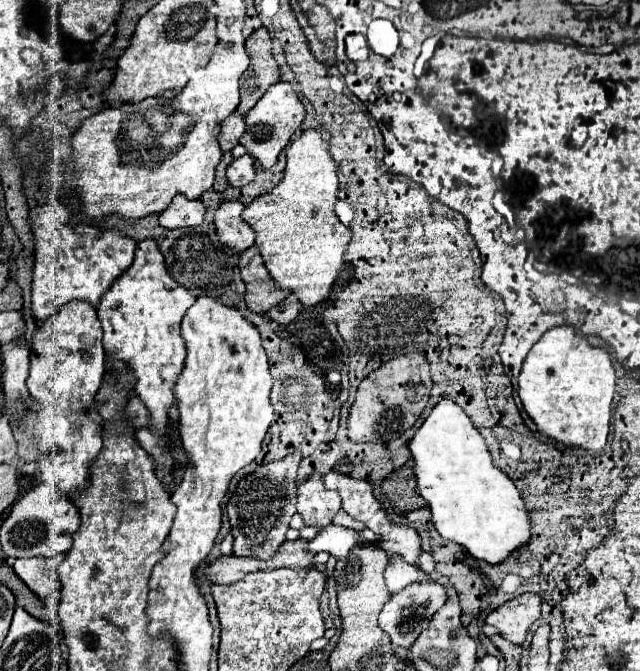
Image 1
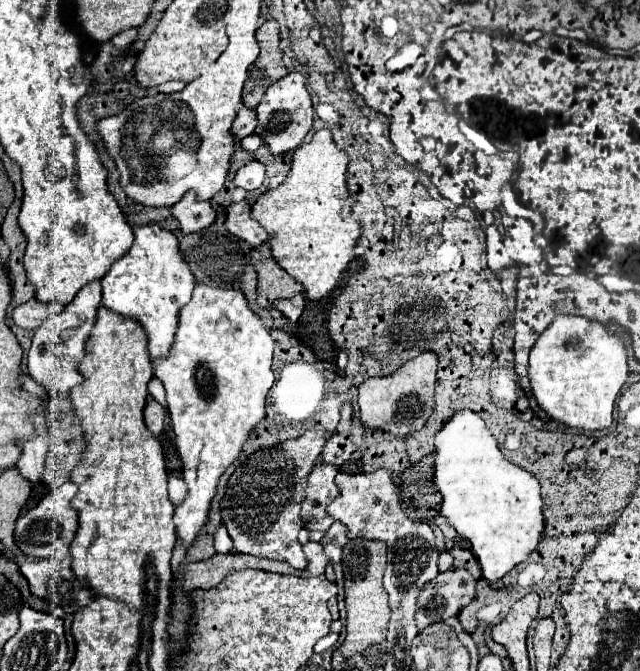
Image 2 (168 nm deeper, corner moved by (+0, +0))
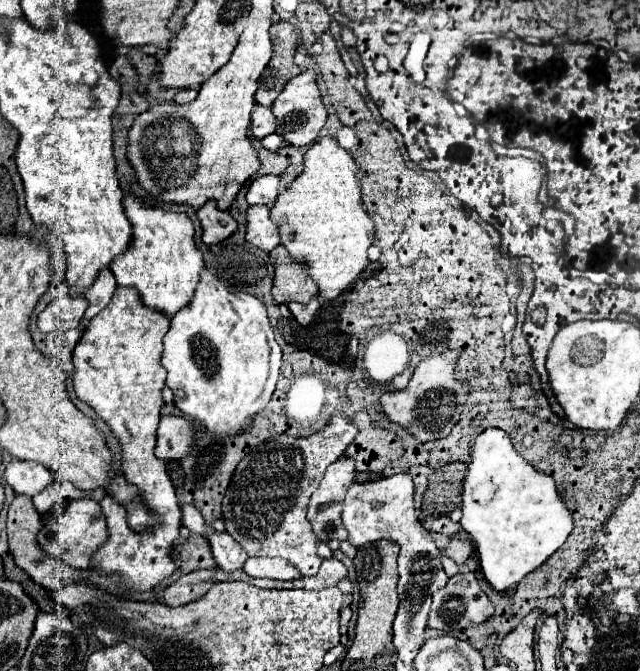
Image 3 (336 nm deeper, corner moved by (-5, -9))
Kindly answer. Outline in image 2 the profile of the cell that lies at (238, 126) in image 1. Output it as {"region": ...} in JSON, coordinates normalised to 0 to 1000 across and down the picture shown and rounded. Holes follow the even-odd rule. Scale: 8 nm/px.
{"region":[[[378,158],[378,161],[372,164],[372,173],[369,173],[366,185],[363,185],[363,200],[366,200],[369,212],[375,212],[378,206],[391,203],[391,200],[397,197],[400,185],[403,185],[400,167],[391,164],[391,161],[384,161],[384,158]]]}

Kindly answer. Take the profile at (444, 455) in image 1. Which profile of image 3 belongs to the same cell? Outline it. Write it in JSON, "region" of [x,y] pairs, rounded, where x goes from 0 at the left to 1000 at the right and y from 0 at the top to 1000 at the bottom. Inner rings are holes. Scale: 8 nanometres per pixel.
{"region":[[[758,639],[742,654],[730,696],[720,785],[742,806],[748,842],[764,872],[773,881],[789,881],[852,839],[886,806],[895,770],[877,747],[864,711],[823,690],[783,639]]]}

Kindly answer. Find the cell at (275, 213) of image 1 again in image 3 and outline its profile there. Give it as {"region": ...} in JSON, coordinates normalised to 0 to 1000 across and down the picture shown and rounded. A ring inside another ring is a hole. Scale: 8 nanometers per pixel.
{"region":[[[502,204],[483,219],[483,225],[477,228],[473,258],[452,276],[452,282],[445,282],[445,288],[433,291],[433,300],[423,308],[423,326],[433,329],[436,335],[439,362],[448,368],[448,374],[455,374],[455,383],[480,392],[483,410],[498,428],[498,443],[511,449],[523,446],[533,434],[539,434],[548,422],[555,422],[561,407],[577,395],[573,371],[583,362],[586,335],[564,303],[558,246],[548,228],[533,222],[520,204]]]}

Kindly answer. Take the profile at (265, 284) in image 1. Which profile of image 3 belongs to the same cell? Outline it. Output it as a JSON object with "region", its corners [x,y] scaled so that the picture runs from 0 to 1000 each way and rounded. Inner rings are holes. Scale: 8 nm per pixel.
{"region":[[[433,365],[423,377],[423,392],[430,395],[430,419],[427,419],[427,443],[430,452],[480,452],[486,443],[498,437],[492,419],[483,413],[477,392],[458,386],[442,365]]]}

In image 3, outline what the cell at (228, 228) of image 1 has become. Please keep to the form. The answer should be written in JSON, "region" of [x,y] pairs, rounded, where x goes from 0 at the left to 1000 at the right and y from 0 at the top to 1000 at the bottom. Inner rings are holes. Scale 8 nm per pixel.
{"region":[[[414,306],[389,308],[383,356],[411,374],[423,374],[427,368],[436,365],[436,338],[420,323],[420,308]]]}

